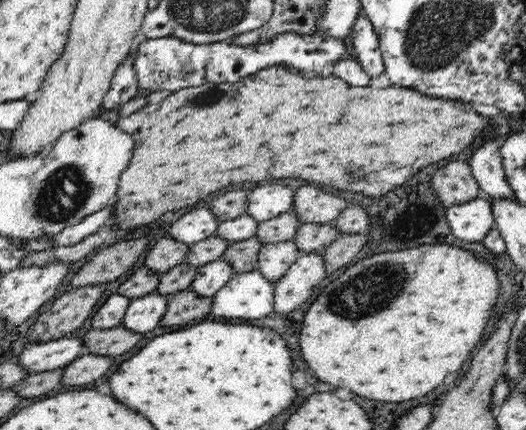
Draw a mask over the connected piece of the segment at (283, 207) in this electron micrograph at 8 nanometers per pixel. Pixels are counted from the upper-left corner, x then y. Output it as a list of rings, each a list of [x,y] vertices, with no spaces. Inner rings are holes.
[[[262,185],[251,189],[247,194],[245,213],[257,222],[271,220],[280,214],[291,212],[293,194],[291,186]]]

